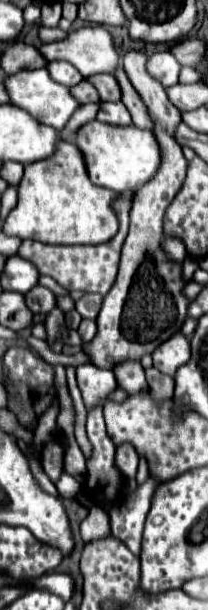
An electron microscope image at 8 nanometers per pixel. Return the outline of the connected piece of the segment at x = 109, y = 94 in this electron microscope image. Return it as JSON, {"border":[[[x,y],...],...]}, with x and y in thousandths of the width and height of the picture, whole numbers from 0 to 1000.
{"border":[[[452,123],[452,126],[423,126],[423,133],[442,133],[442,139],[471,146],[490,166],[577,166],[587,162],[587,146],[548,123]]]}

